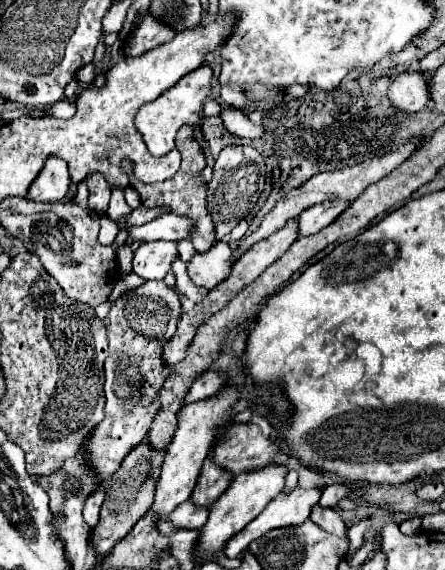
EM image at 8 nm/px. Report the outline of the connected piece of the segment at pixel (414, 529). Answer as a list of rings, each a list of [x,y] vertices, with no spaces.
[[[412,517],[412,519],[406,519],[406,521],[402,521],[400,523],[400,531],[404,533],[404,535],[416,535],[418,531],[420,531],[420,517]]]

